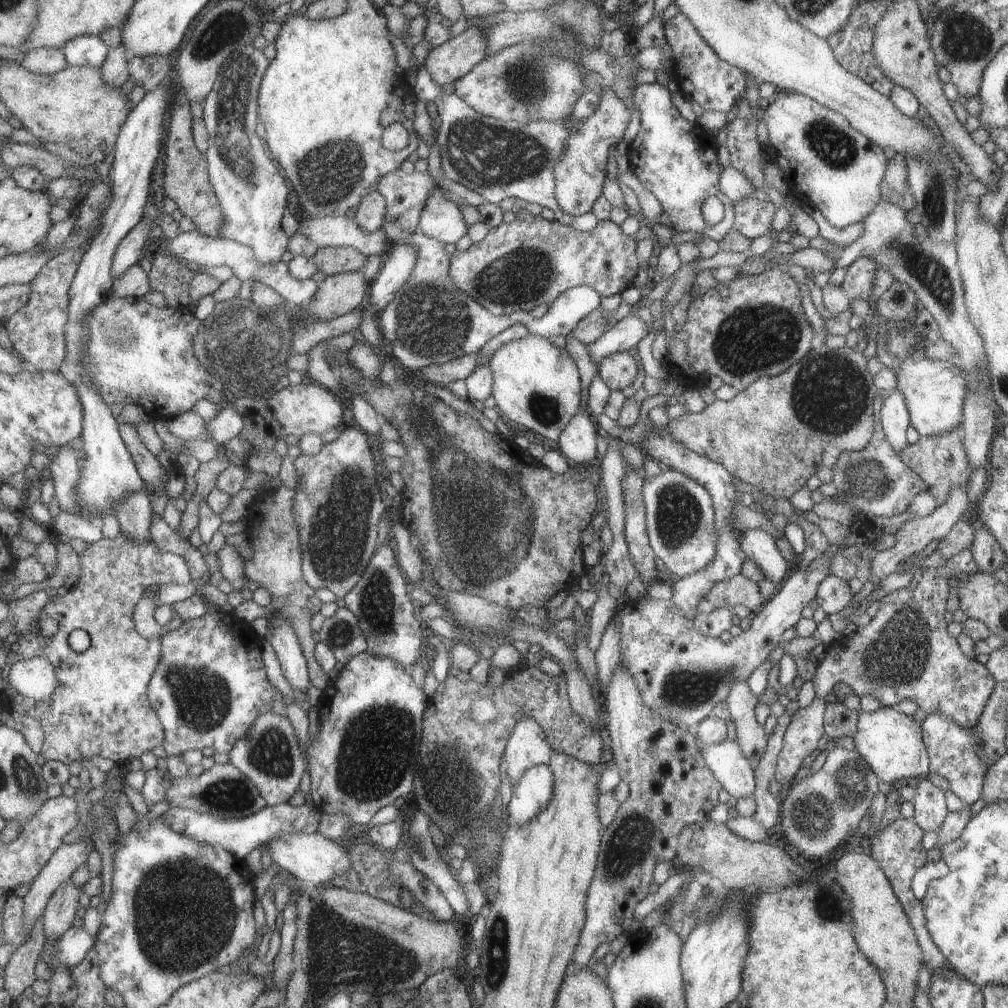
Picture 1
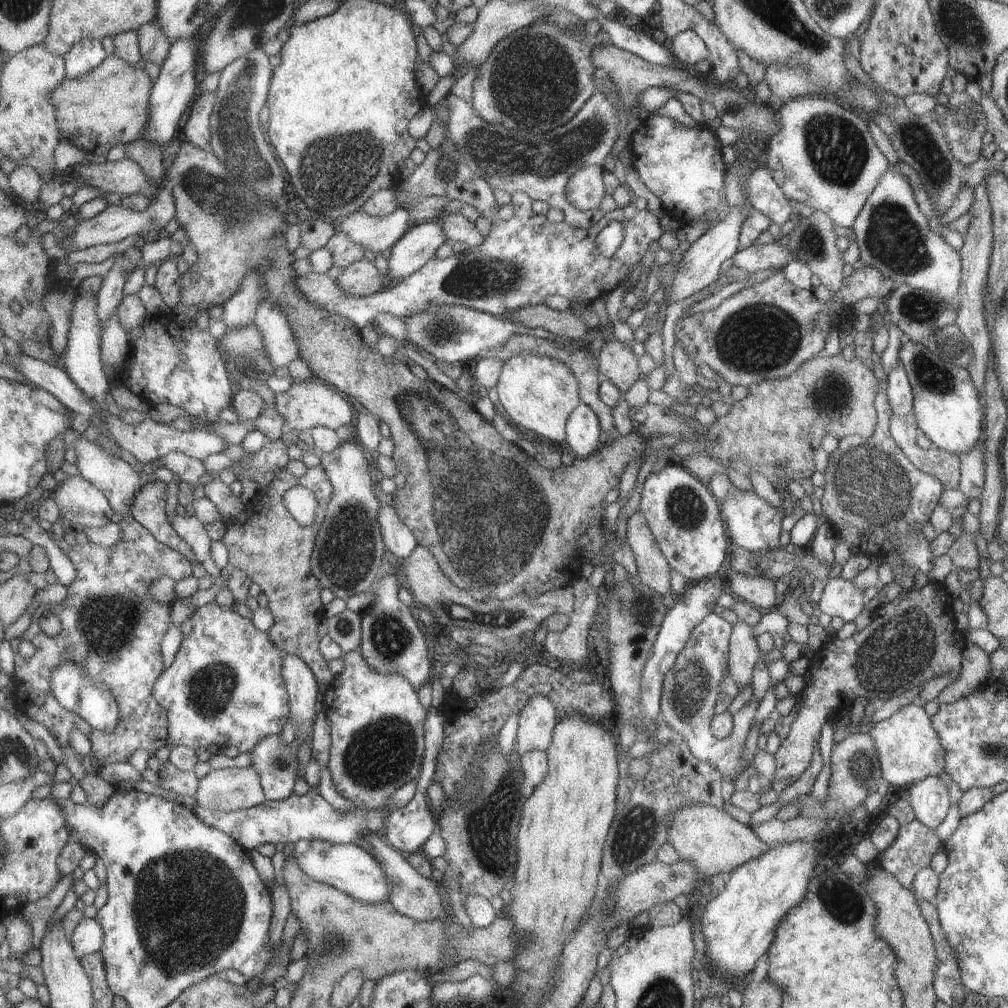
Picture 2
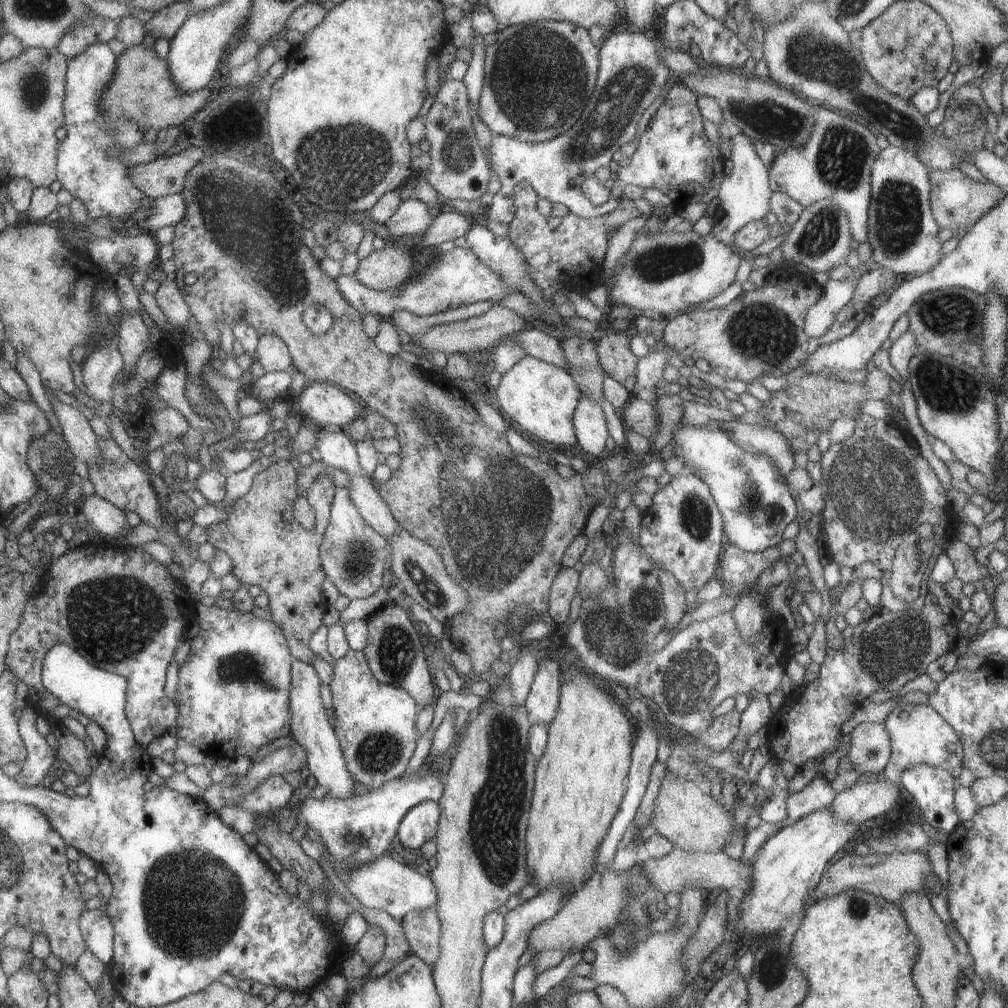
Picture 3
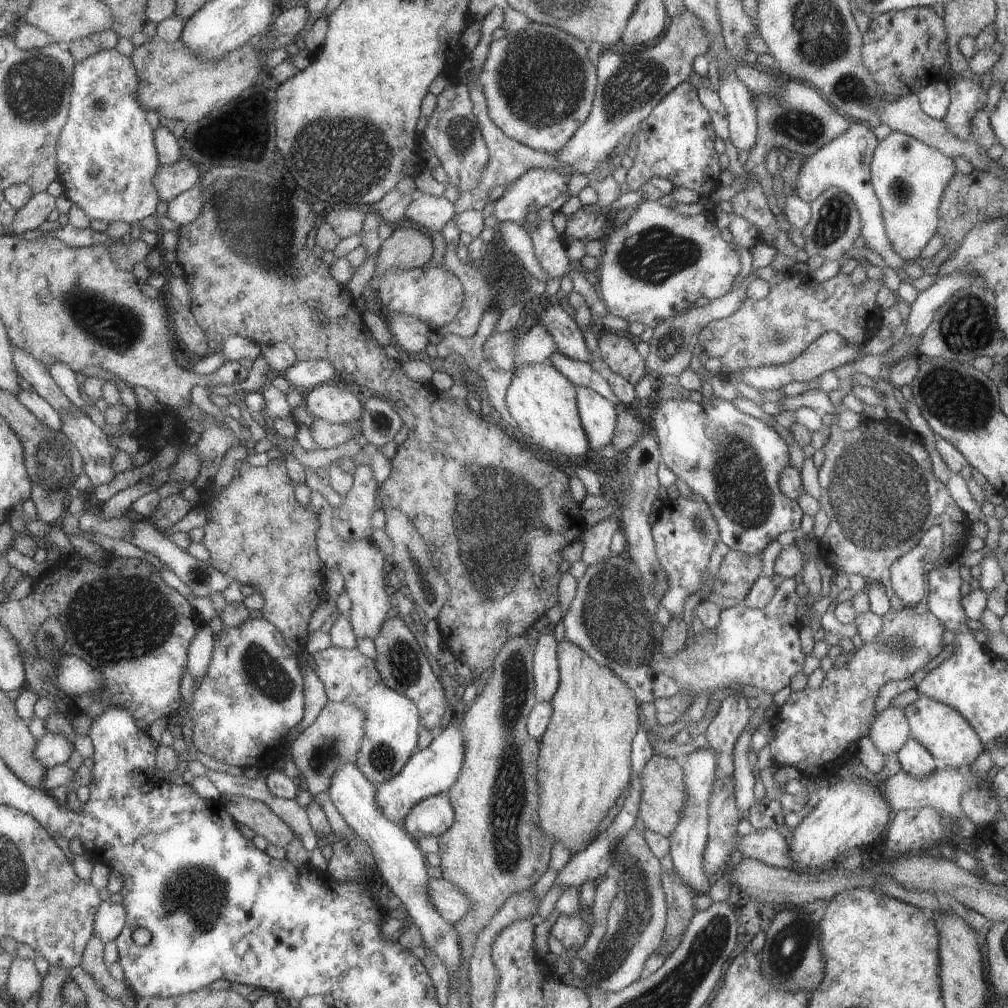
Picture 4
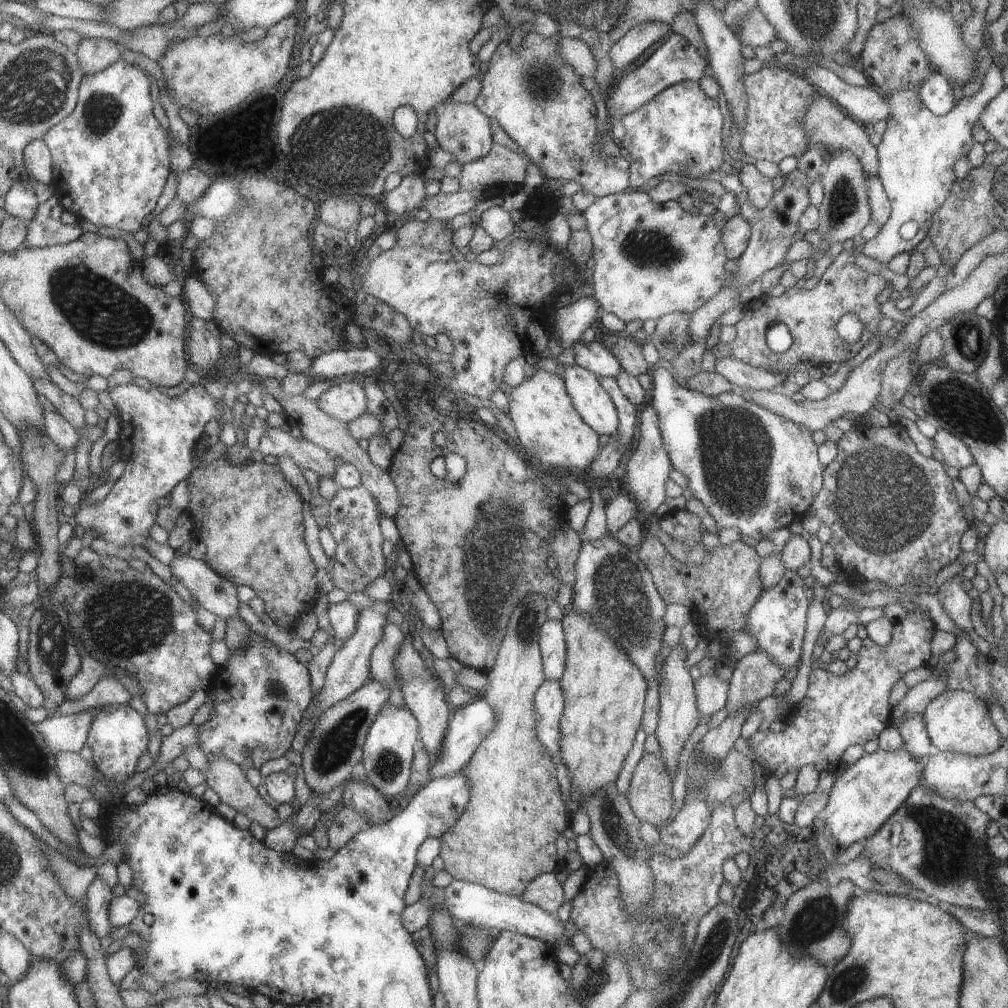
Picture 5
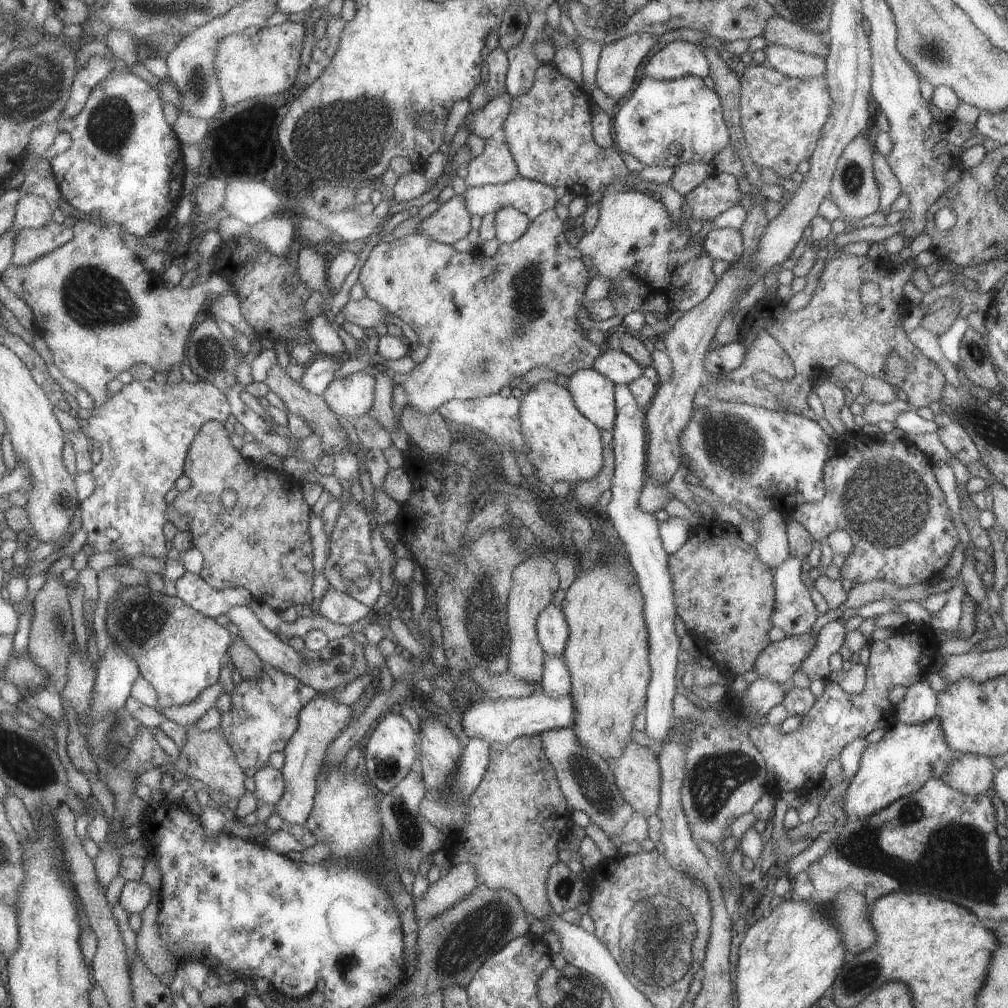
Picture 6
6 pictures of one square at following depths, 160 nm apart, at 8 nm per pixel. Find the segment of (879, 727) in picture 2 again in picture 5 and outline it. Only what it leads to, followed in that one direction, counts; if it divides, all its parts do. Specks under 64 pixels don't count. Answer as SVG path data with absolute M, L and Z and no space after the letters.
M945 689L926 704L921 714L927 736L938 751L986 755L1000 747L999 734L989 717L987 705L974 694Z

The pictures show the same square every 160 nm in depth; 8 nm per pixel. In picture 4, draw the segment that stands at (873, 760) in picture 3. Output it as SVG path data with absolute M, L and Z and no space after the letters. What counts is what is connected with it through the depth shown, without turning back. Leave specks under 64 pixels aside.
M886 707L875 714L868 728L868 739L882 756L897 752L909 738L908 724L902 710Z

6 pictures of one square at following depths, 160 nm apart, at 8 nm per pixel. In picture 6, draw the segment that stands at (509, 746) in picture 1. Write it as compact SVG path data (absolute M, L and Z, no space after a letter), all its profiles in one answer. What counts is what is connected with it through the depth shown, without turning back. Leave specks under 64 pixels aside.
M549 603L536 618L537 638L545 655L561 657L567 642L568 626L559 606Z

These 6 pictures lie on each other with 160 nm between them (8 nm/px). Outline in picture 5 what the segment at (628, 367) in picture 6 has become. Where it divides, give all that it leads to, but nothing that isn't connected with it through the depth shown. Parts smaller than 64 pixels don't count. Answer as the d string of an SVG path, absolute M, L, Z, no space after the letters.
M577 340L572 345L572 351L575 364L596 377L614 378L622 369L618 360L599 342L584 344Z

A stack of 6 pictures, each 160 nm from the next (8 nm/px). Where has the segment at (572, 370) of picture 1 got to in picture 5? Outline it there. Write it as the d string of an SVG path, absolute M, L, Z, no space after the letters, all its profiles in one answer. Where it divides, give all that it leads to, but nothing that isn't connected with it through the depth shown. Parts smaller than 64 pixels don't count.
M537 368L535 374L523 378L515 387L501 383L498 389L507 397L507 415L517 430L517 438L525 454L535 456L533 463L538 469L566 474L571 468L584 469L597 458L598 434L581 420L558 375Z

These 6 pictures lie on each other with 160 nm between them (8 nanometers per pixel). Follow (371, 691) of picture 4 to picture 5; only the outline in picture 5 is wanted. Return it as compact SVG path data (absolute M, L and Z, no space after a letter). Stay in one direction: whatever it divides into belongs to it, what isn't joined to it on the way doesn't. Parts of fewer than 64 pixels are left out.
M382 706L372 720L362 748L362 773L384 797L401 794L408 786L412 758L419 744L418 722L407 707Z

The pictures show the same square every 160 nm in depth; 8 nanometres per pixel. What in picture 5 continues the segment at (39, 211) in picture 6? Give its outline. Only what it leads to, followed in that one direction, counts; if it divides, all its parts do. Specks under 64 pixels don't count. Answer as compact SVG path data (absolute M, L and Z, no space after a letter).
M15 181L3 198L3 210L6 214L15 218L20 218L29 222L35 214L38 200L35 196L31 184L25 181Z

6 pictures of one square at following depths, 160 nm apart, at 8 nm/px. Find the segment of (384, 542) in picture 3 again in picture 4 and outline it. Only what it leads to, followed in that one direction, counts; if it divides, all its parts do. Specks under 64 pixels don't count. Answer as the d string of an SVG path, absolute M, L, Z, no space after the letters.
M311 490L310 502L311 508L318 516L320 524L315 531L316 551L320 563L326 567L337 568L344 580L343 592L351 601L351 608L347 612L347 618L351 623L356 638L367 637L372 638L378 633L379 627L387 618L387 610L391 608L389 603L389 594L391 593L385 583L386 575L383 572L385 555L374 543L373 537L368 539L351 539L350 541L342 541L340 536L334 531L332 525L332 507L328 505L327 499L317 490Z

